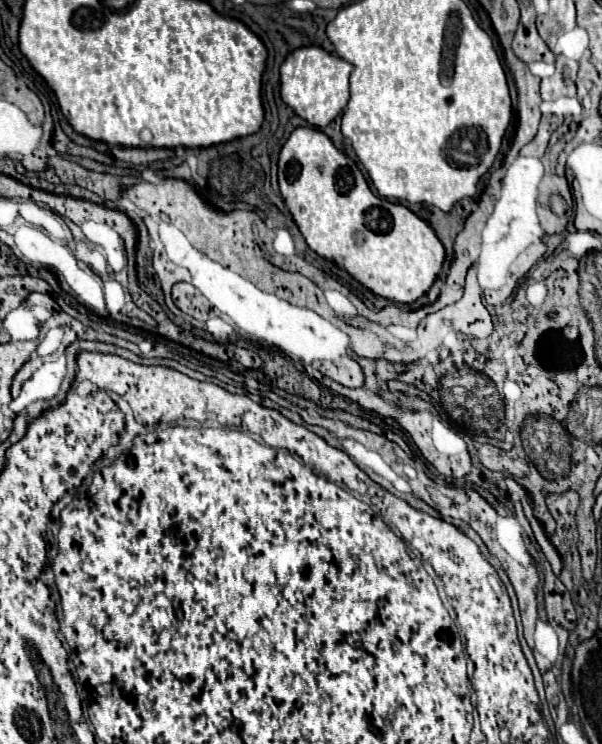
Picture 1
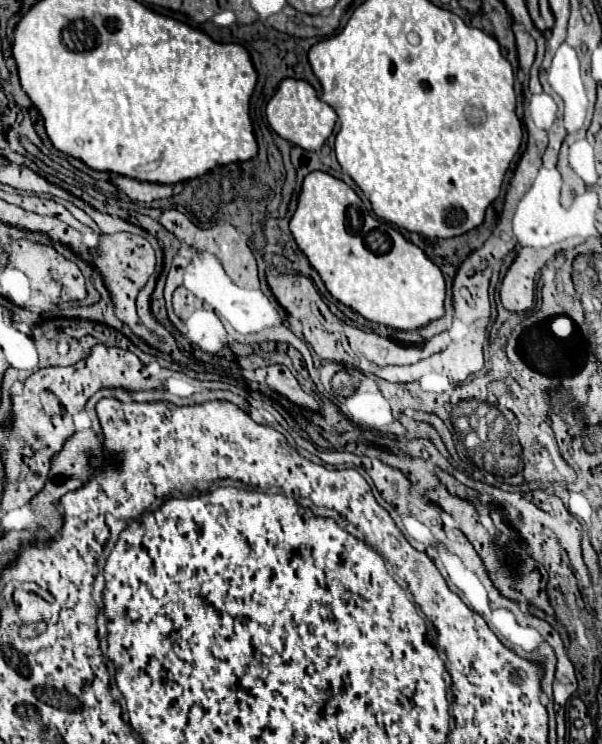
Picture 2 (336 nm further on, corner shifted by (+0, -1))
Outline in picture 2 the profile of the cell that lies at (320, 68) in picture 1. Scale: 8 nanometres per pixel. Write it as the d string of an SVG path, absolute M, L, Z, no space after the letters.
M285 77L281 81L275 95L269 99L265 113L267 113L269 125L283 139L287 139L289 143L299 145L307 151L319 151L323 147L323 143L327 141L327 137L333 133L333 127L337 121L337 113L333 111L331 105L321 101L321 97L313 85L307 83L305 79L293 79L293 77Z

